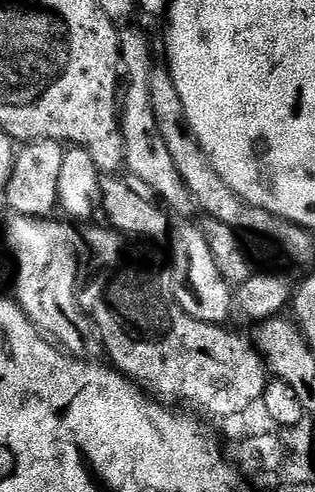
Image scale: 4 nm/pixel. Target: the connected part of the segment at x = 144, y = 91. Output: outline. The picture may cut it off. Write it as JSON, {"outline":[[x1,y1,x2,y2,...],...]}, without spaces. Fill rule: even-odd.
{"outline":[[122,29,120,35,121,76,119,82,123,87,123,93,119,98,119,121,125,149,124,169,130,170,142,182,140,185,146,191,154,190,158,194,156,197,162,203,165,201,173,210,185,210,191,206,189,190,175,169,171,152,167,152,167,144,163,144,163,136,159,136,159,124,155,124,155,112,151,112,149,80,155,59,149,51,149,42,137,30]]}

